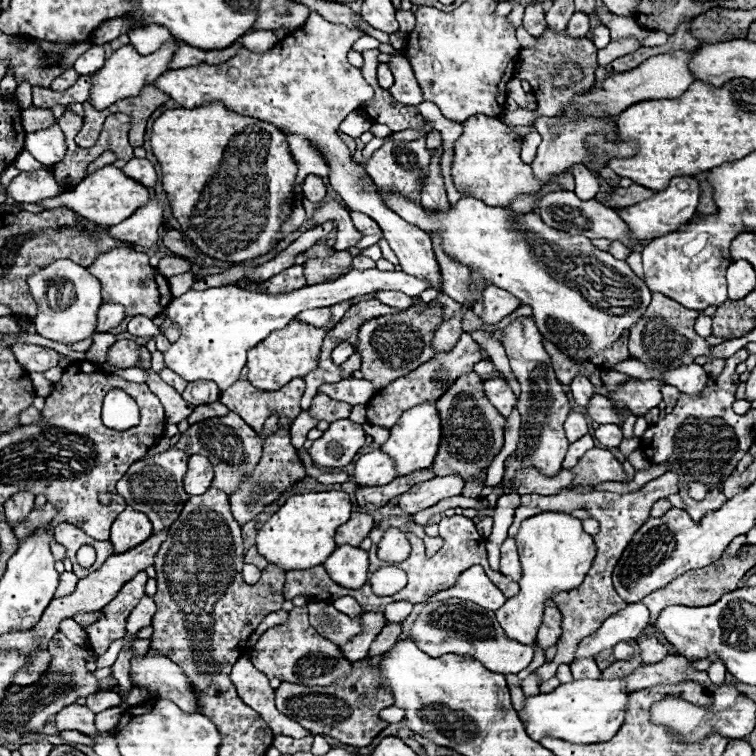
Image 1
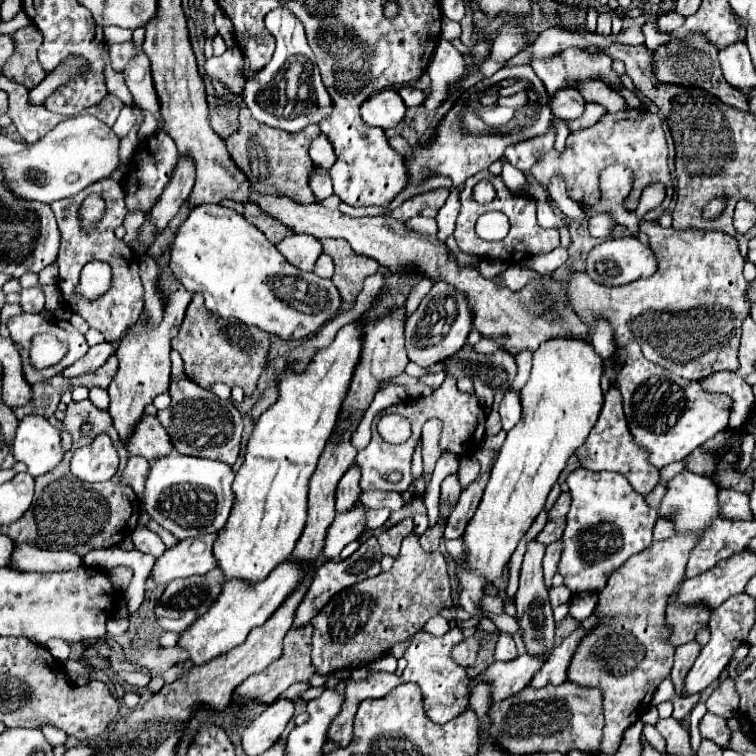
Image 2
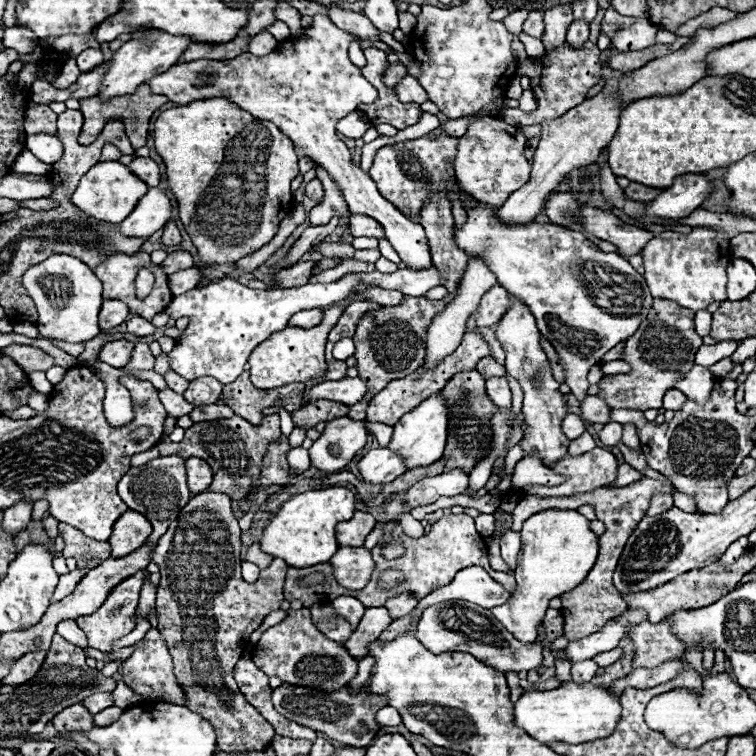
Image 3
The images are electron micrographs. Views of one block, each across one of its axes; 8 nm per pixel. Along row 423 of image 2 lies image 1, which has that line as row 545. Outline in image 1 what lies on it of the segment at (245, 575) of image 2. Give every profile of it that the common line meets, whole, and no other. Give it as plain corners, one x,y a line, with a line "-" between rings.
342,490
328,492
308,492
296,494
280,506
276,514
258,530
256,548
272,564
280,564
284,570
306,570
316,564
326,562
326,558
336,550
334,532
352,514
350,494

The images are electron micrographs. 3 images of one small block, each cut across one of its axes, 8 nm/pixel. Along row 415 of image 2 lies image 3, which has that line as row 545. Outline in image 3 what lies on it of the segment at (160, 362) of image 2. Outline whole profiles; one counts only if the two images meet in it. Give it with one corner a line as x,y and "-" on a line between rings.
134,510
124,512
116,520
112,528
112,536
108,540
112,548
112,558
122,558
122,554
130,554
130,550
138,550
138,546
144,546
150,534
152,534
152,526
142,514

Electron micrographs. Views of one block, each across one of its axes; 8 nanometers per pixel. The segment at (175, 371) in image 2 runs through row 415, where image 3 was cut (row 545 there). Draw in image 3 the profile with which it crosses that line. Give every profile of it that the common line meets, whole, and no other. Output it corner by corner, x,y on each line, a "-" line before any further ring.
204,492
190,498
168,532
158,540
154,562
162,570
156,594
158,630
174,658
174,674
184,690
186,706
214,726
218,750
264,750
276,732
246,702
234,682
234,666
244,654
250,634
270,612
280,610
286,562
274,558
270,566
261,570
257,582
246,584
242,580
240,526
230,498
220,492

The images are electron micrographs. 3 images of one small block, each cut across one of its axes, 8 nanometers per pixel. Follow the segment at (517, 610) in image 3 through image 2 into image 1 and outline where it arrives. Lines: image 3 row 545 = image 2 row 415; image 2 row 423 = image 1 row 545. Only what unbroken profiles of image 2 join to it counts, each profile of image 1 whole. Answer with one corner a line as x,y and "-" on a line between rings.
542,512
526,518
520,526
520,532
516,534
516,542
522,562
522,576
518,582
520,592
506,600
500,610
496,610
496,618
508,638
522,644
534,644
536,632
542,624
542,610
546,608
544,602
554,594
562,590
574,590
584,582
584,576
594,562
596,546
592,536
584,532
582,520
566,512

